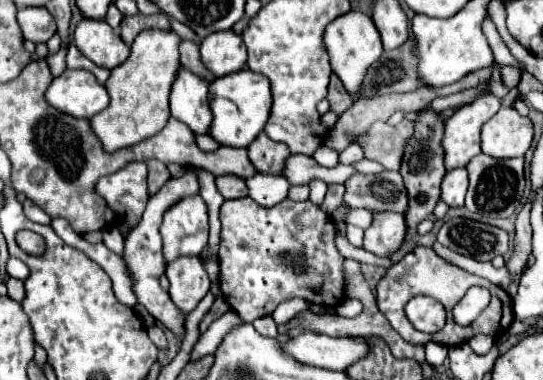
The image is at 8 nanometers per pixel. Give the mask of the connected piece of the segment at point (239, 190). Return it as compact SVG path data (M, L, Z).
M221 175L215 181L217 181L219 193L225 199L241 199L241 197L247 197L247 193L249 193L245 179L241 179L237 175Z

